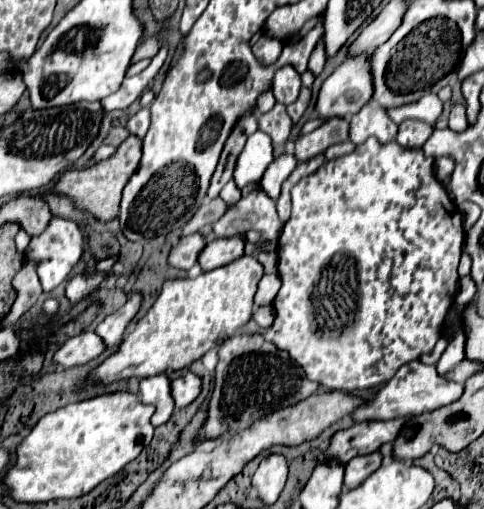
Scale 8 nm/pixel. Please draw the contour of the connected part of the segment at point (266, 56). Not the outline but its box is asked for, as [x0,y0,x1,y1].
[253,35,283,65]

